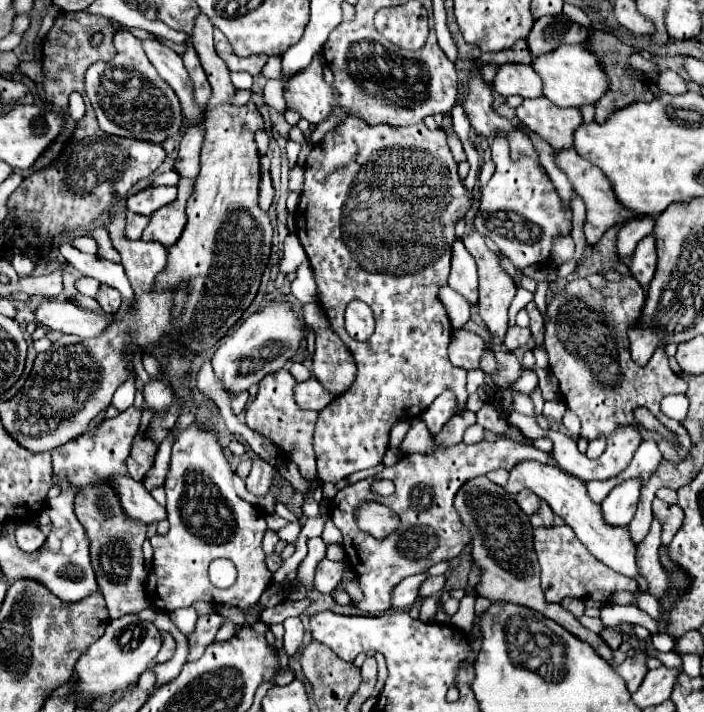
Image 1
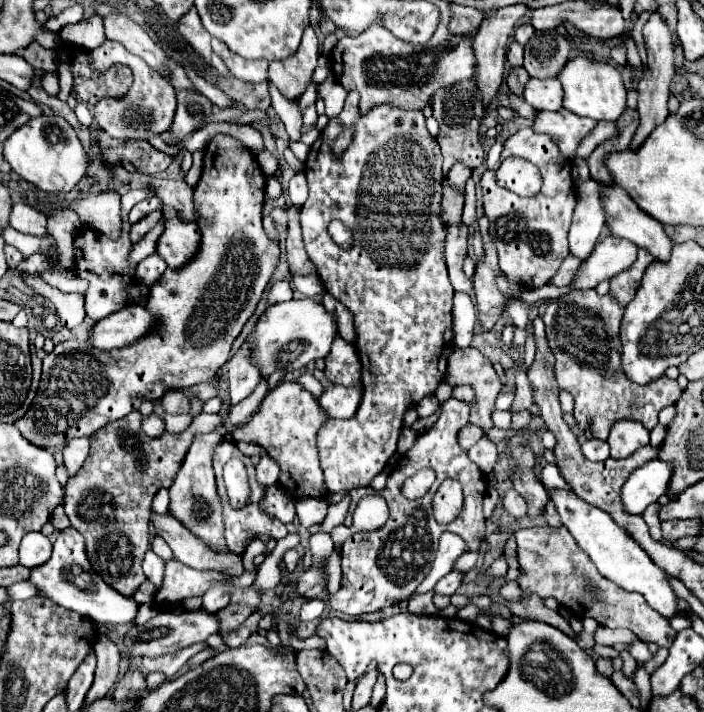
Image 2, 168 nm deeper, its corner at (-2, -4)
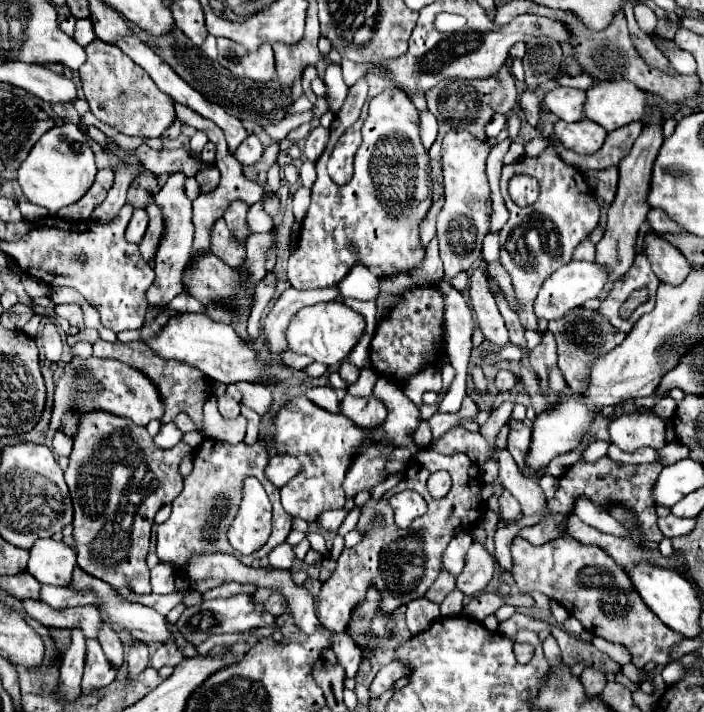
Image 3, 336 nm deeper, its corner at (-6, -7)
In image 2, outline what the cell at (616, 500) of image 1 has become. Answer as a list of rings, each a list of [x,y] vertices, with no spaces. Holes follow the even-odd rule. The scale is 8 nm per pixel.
[[[661,459],[649,461],[647,465],[635,469],[621,491],[625,509],[631,515],[641,515],[651,503],[655,503],[661,495],[667,493],[671,475],[671,463],[665,463]]]

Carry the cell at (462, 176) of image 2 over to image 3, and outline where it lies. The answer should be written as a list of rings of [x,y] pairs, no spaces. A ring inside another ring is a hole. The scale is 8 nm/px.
[[[451,130],[443,138],[443,186],[445,206],[437,216],[439,252],[445,266],[445,282],[451,282],[459,272],[469,270],[477,258],[481,258],[481,244],[489,230],[491,198],[485,174],[485,160],[489,154],[489,142],[475,140],[469,132]]]

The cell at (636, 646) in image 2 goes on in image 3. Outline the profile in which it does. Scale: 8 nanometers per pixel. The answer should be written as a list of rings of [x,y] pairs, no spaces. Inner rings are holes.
[[[597,636],[591,640],[591,644],[593,644],[595,648],[599,648],[601,652],[605,652],[607,656],[611,656],[617,664],[627,664],[627,662],[631,662],[631,652],[629,652],[623,644],[609,642],[609,640],[597,638]]]

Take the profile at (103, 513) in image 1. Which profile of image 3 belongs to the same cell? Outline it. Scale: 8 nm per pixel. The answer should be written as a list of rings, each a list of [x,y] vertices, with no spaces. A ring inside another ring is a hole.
[[[91,412],[85,414],[79,422],[79,432],[75,434],[73,452],[69,456],[69,468],[65,472],[65,482],[73,500],[73,538],[77,546],[77,564],[91,576],[97,576],[111,584],[113,588],[131,588],[137,594],[149,594],[149,566],[147,550],[151,526],[157,510],[183,490],[183,476],[179,474],[181,458],[191,452],[187,444],[179,442],[177,446],[163,450],[155,446],[147,428],[139,428],[133,420],[113,416],[109,412]]]

